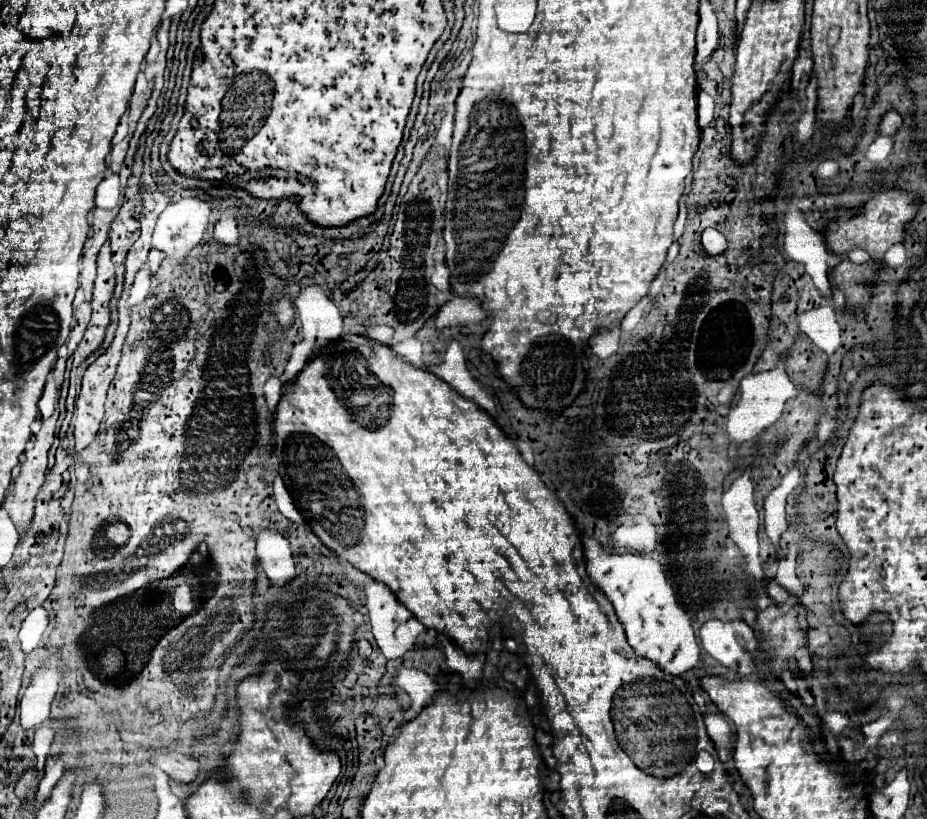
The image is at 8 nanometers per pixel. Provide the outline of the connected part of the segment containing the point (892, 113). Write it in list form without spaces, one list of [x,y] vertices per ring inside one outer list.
[[[890,109],[882,115],[882,119],[878,123],[878,135],[894,137],[900,127],[902,127],[902,115],[896,109]]]

